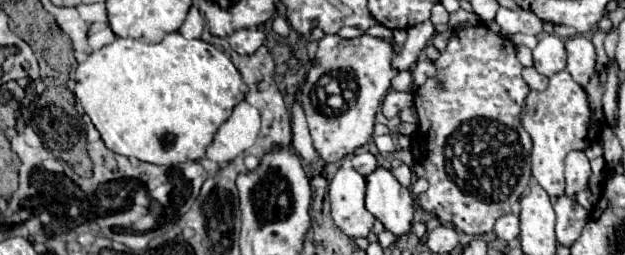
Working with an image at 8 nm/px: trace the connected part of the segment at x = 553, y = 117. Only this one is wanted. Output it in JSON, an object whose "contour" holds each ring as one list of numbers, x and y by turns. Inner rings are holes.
{"contour":[[567,70,551,76,549,88,545,92,531,90,525,100,525,106,521,112,521,122,533,140,533,150,531,150,533,178,545,188,545,192,549,196,565,194,565,178,563,178,565,156,571,150,585,150,585,140,587,140,587,148,599,140,601,132,591,124,589,114,591,114,591,110,587,104,587,94,571,78,571,74]]}

